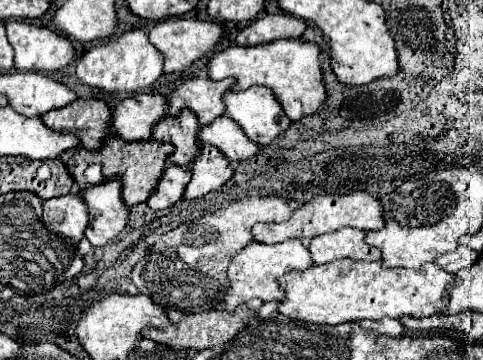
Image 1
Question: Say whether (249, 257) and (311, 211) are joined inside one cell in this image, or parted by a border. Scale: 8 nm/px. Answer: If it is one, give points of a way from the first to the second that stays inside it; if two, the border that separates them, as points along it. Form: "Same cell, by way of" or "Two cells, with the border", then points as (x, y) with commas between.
Two cells, with the border (253, 241), (274, 245), (279, 244), (280, 242), (285, 242), (286, 240), (299, 238), (300, 240), (308, 242)

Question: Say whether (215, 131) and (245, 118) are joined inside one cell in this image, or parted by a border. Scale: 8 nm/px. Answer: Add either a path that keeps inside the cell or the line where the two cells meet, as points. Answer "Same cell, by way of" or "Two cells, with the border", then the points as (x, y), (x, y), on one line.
Two cells, with the border (224, 115), (236, 122), (244, 131), (244, 134), (252, 142), (259, 145), (259, 147)

